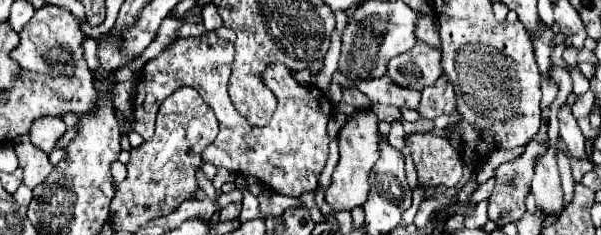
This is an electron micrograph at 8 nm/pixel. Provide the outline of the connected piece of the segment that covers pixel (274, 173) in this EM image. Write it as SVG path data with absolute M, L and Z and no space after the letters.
M205 32L199 38L179 38L167 46L157 58L143 66L139 80L139 92L135 94L135 132L149 140L153 136L155 114L161 102L171 96L181 86L195 88L201 98L211 106L219 120L217 142L209 144L203 152L203 160L215 164L217 168L227 168L229 172L241 176L255 176L259 182L269 186L277 194L301 196L313 192L319 182L319 174L329 158L329 138L327 122L331 118L333 106L329 98L315 86L297 84L291 72L281 64L273 62L263 72L263 82L273 90L277 98L277 108L267 126L251 126L231 104L227 94L229 70L233 62L233 44L219 38L213 32Z

